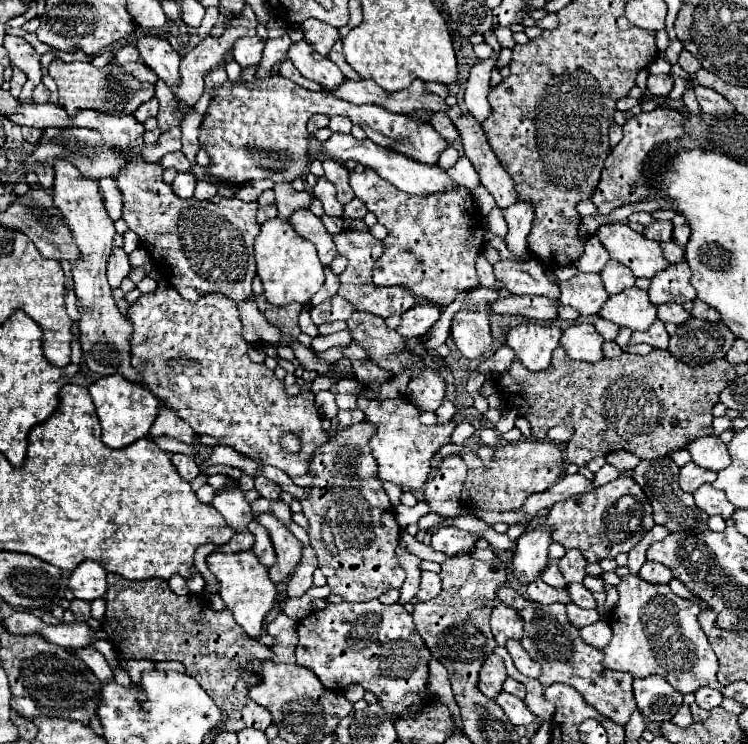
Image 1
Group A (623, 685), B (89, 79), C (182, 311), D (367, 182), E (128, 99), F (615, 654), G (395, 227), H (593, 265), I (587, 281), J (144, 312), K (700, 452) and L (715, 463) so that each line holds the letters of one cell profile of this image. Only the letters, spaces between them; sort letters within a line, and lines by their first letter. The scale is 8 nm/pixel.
A
B E
C J
D G
F
H
I
K L

